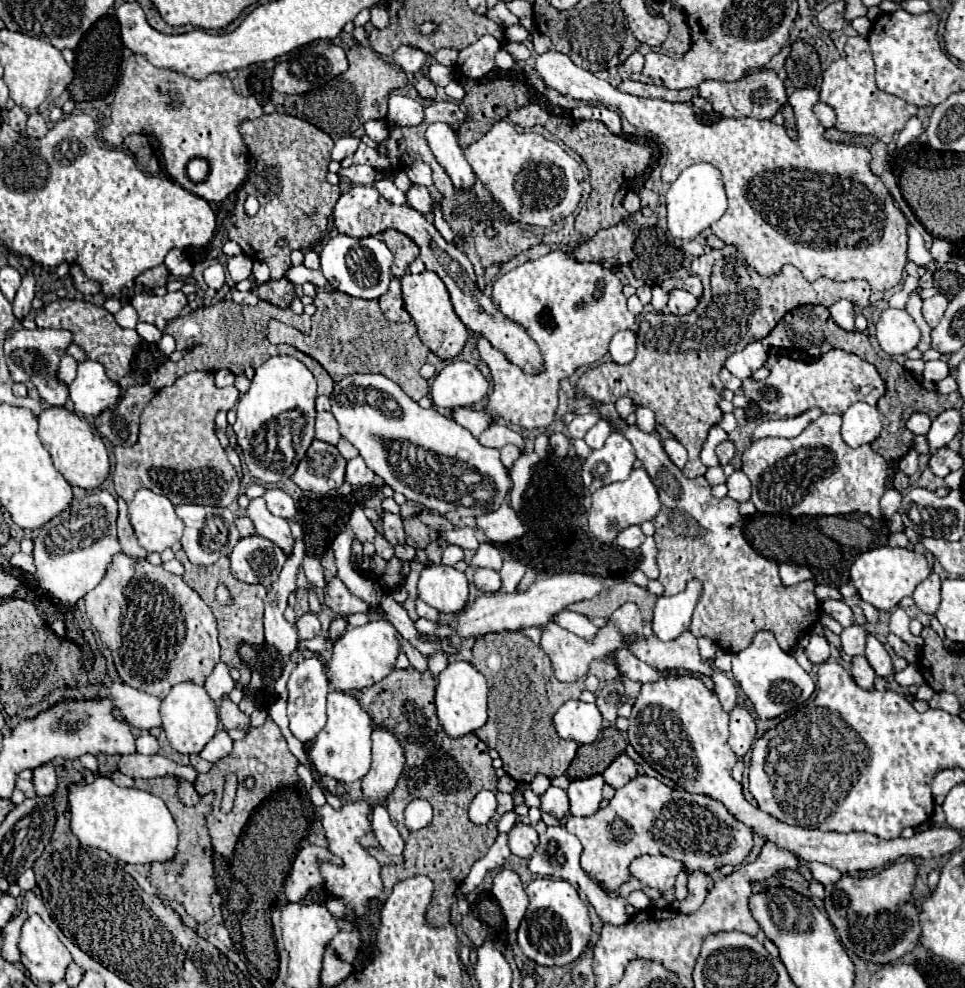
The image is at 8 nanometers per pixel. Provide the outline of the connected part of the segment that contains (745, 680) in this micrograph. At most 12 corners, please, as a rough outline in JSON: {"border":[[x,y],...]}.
{"border":[[771,632],[731,654],[733,676],[769,720],[807,702],[811,676]]}

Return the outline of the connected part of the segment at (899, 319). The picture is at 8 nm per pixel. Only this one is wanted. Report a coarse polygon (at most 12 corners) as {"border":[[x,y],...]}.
{"border":[[885,308],[875,336],[891,356],[907,354],[921,340],[905,310]]}

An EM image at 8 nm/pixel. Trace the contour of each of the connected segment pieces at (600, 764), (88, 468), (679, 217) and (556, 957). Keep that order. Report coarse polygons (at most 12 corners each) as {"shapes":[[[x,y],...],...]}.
{"shapes":[[[605,728],[597,740],[579,746],[567,768],[569,780],[603,774],[625,752],[617,728]],[[65,408],[39,414],[39,438],[71,486],[109,476],[109,452]],[[711,164],[685,168],[667,192],[669,234],[691,240],[723,216]],[[565,880],[525,886],[523,954],[565,966],[591,940],[589,912]]]}

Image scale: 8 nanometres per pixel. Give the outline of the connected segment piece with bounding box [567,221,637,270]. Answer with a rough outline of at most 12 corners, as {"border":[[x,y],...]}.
{"border":[[631,222],[601,229],[567,254],[603,268],[635,260]]}

